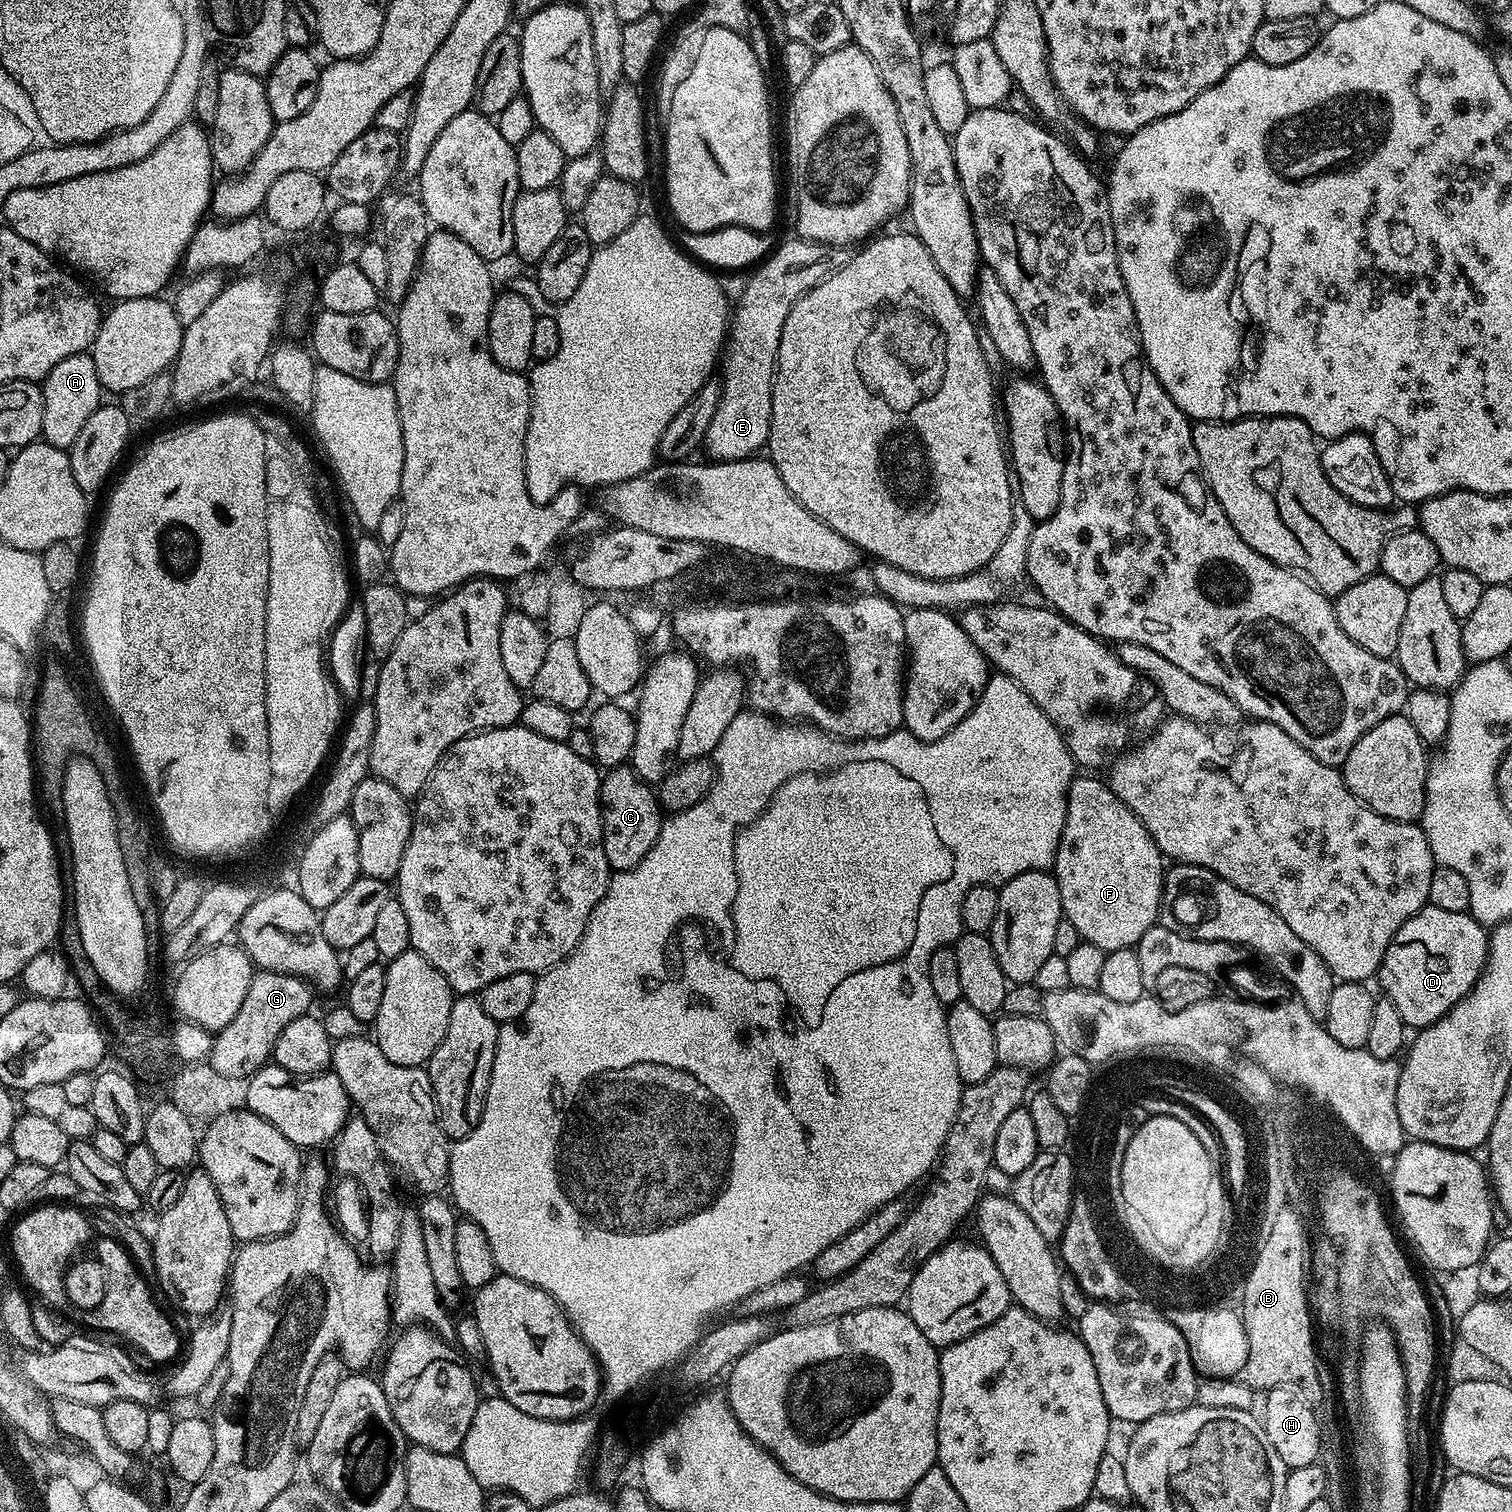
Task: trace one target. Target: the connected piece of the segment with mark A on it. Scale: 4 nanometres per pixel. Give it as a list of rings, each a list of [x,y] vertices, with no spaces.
[[[88,352],[70,354],[70,358],[58,362],[58,366],[54,366],[54,370],[44,377],[42,391],[44,405],[40,435],[43,443],[71,450],[74,442],[78,442],[78,434],[82,434],[82,426],[86,426],[90,414],[94,414],[94,410],[98,410],[102,403],[102,389],[94,358]]]

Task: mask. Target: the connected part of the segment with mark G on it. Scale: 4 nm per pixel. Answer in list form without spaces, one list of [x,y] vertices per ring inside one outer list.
[[[257,971],[250,982],[250,990],[246,990],[246,998],[242,998],[242,1007],[238,1010],[238,1014],[234,1014],[234,1019],[222,1031],[215,1033],[210,1057],[213,1070],[236,1079],[245,1079],[254,1075],[259,1068],[263,1068],[272,1060],[272,1051],[278,1042],[278,1034],[282,1034],[282,1030],[286,1030],[286,1026],[290,1026],[294,1018],[309,1015],[311,1008],[308,1007],[312,1004],[312,996],[314,997],[312,985],[299,976]]]

